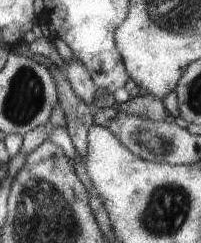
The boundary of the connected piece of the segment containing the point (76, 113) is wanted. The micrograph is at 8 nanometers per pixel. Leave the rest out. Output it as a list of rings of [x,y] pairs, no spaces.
[[[61,69],[53,71],[54,78],[57,81],[56,89],[59,90],[60,101],[63,109],[66,111],[68,125],[67,128],[71,134],[78,155],[85,164],[88,158],[89,138],[93,124],[93,115],[97,113],[96,106],[87,105],[70,86],[68,78],[63,77]]]

